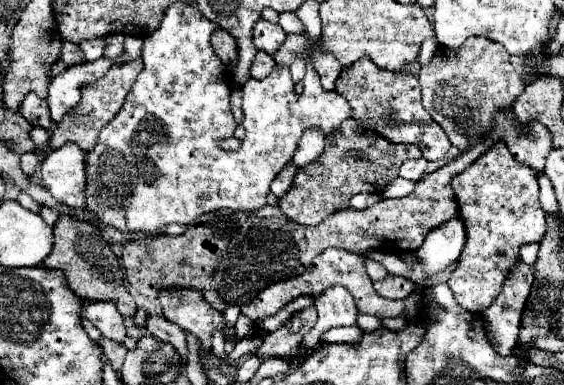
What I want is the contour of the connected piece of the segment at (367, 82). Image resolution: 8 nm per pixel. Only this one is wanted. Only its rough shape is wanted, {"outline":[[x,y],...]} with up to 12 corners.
{"outline":[[360,59],[336,91],[352,117],[428,161],[452,143],[422,107],[418,61],[392,73]]}

